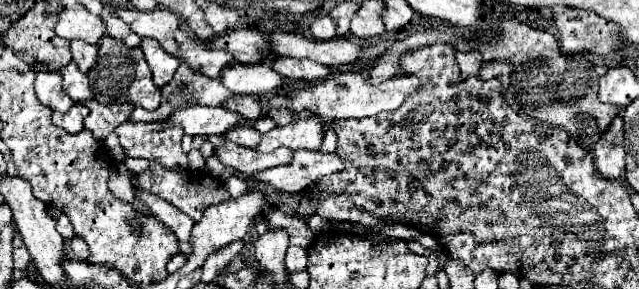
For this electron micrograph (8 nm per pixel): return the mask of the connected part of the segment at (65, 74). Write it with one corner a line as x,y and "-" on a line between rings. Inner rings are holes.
71,61
69,65
61,67
59,69
61,77
63,77
63,91
75,101
75,103
81,103
81,101
89,101
93,95
91,95
91,89
89,89
89,79
87,75
83,75
81,71
77,71
75,63

